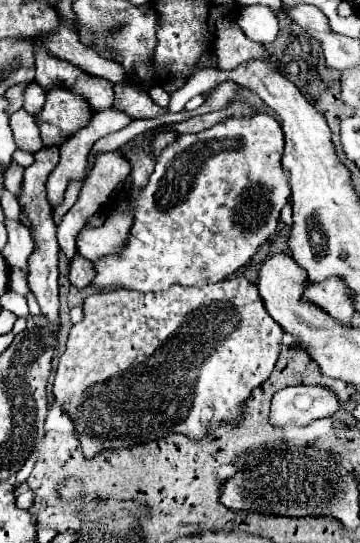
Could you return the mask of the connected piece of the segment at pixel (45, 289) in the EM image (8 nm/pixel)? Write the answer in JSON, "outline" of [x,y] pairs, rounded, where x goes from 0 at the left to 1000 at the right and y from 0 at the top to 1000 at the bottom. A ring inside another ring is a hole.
{"outline":[[[119,271],[108,278],[108,293],[97,293],[92,304],[81,304],[64,319],[64,337],[58,337],[58,352],[47,355],[47,370],[64,385],[64,392],[75,396],[75,403],[86,407],[86,440],[97,448],[97,459],[81,473],[81,529],[97,540],[108,562],[114,562],[114,576],[153,599],[164,602],[164,525],[158,525],[158,466],[164,466],[164,451],[153,440],[153,407],[142,396],[142,378],[131,374],[125,363],[125,333],[131,322],[153,311],[153,304],[164,300],[164,274],[158,271]]]}

